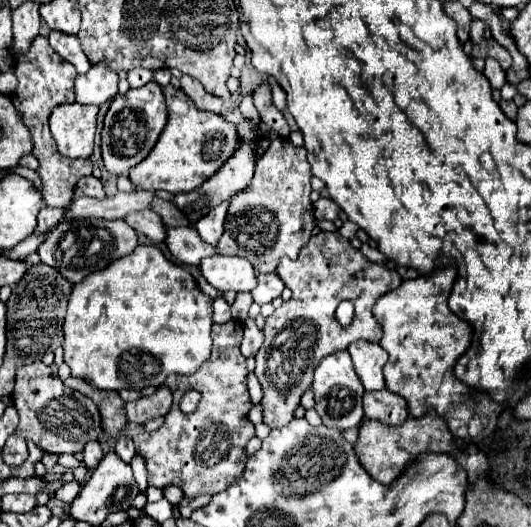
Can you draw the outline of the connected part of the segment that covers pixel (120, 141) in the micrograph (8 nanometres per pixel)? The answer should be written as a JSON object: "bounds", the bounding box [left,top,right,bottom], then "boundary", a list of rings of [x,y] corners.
{"bounds":[102,81,168,175],"boundary":[[[150,81],[138,89],[130,89],[126,95],[116,95],[106,113],[102,129],[102,159],[106,171],[112,175],[128,175],[130,167],[146,159],[166,125],[166,117],[168,113],[162,87],[156,81]]]}

